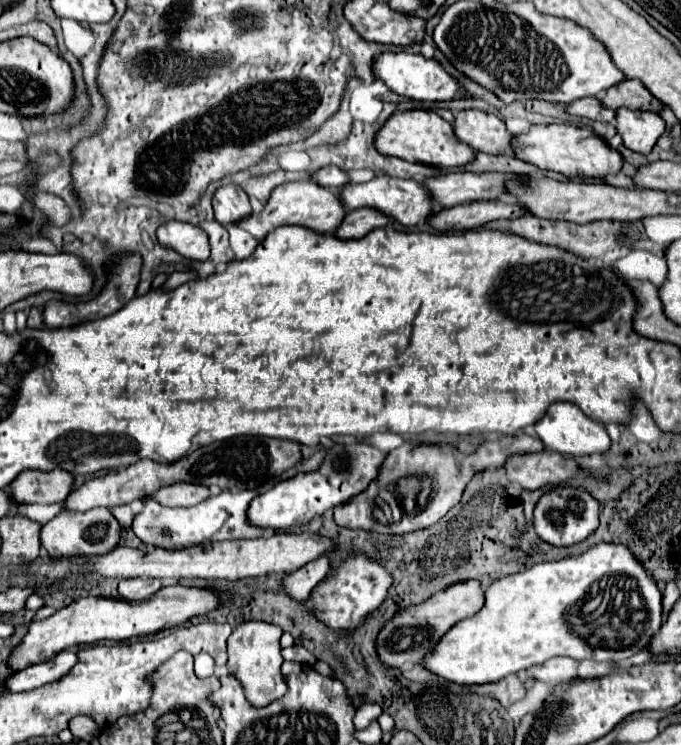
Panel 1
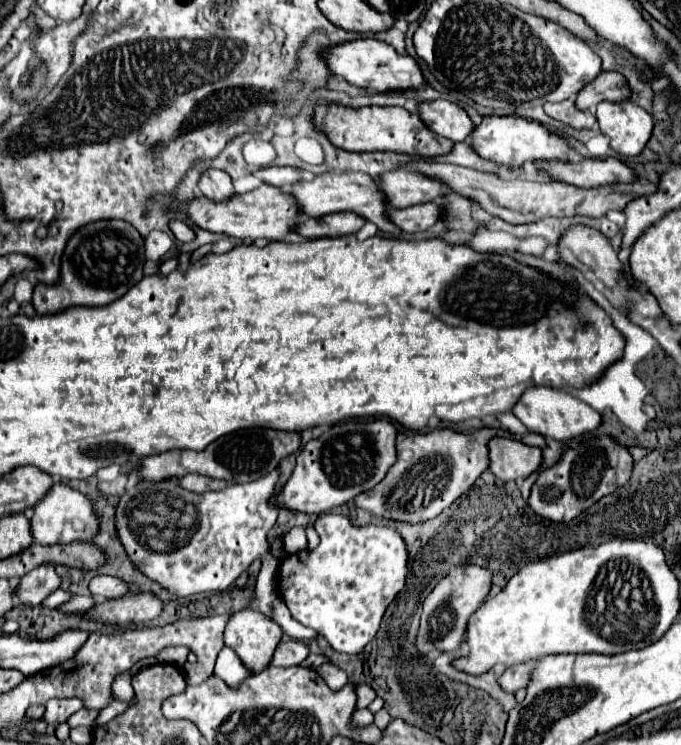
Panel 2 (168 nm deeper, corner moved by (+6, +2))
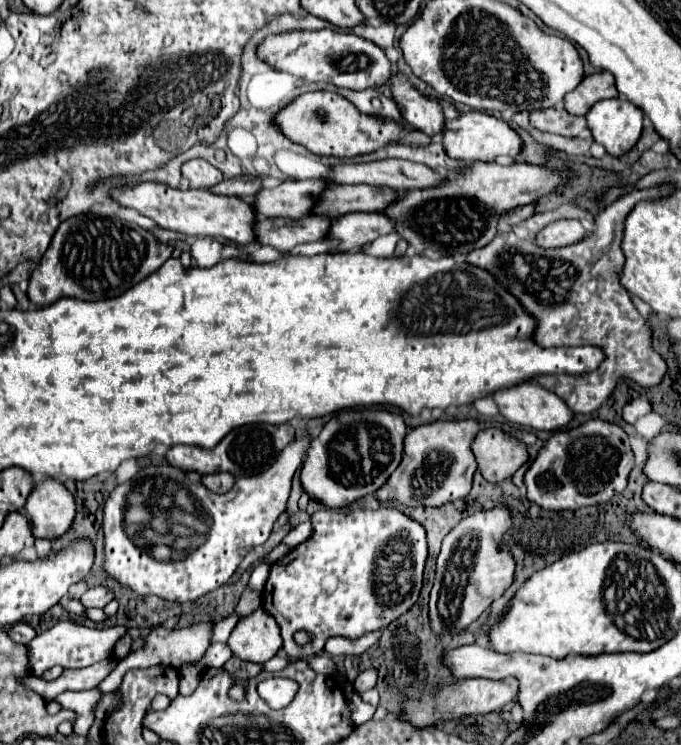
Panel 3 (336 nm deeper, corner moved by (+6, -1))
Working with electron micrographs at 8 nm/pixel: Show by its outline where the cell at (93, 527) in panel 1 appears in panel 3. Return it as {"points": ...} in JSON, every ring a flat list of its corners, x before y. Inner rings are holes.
{"points":[[46,479,44,483,36,483,24,513,36,539,58,539,74,523,76,499,62,481]]}

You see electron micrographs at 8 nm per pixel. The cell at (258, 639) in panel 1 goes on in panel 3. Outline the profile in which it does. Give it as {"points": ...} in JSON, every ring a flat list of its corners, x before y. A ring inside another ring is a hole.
{"points":[[264,609,242,617,230,633,228,647,234,657,250,663,266,663,282,647,280,627]]}

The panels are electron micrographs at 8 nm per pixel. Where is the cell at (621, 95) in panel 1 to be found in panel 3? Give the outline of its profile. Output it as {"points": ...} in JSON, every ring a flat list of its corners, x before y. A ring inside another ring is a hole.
{"points":[[600,71,594,75,586,75,580,85,564,97,564,107,572,115,586,115,594,103,612,97,618,97,614,75,608,71]]}

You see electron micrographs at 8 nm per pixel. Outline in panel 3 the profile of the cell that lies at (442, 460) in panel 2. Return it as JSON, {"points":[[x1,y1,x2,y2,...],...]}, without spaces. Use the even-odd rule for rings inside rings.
{"points":[[474,419,466,421,434,421,428,425,414,427,406,433,404,439,404,457,398,469,390,475,390,479,376,491,376,499,380,503,396,501,408,507,440,507,442,503,452,503,464,499,472,489,472,477,476,473,476,457,472,453,472,441,482,431,482,423]]}

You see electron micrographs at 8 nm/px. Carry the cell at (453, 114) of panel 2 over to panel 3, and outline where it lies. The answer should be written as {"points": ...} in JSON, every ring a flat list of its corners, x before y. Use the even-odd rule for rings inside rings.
{"points":[[402,73,392,77,392,93,394,93,394,99,398,101,398,105,402,109,404,119,414,129,418,129,430,137,442,135,446,117,442,113,440,103,420,95,410,83,402,83,400,77,402,77]]}

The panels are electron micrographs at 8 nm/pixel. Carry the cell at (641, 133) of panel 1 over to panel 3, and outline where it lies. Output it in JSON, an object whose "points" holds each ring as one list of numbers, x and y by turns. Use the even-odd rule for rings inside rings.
{"points":[[604,99,598,101,586,115,588,127,594,135,594,139,606,147,606,151,612,157,622,157,624,153,628,153,640,139,642,135,642,121,644,121,644,113,640,111,640,107,632,105,630,101,618,103,618,99]]}

